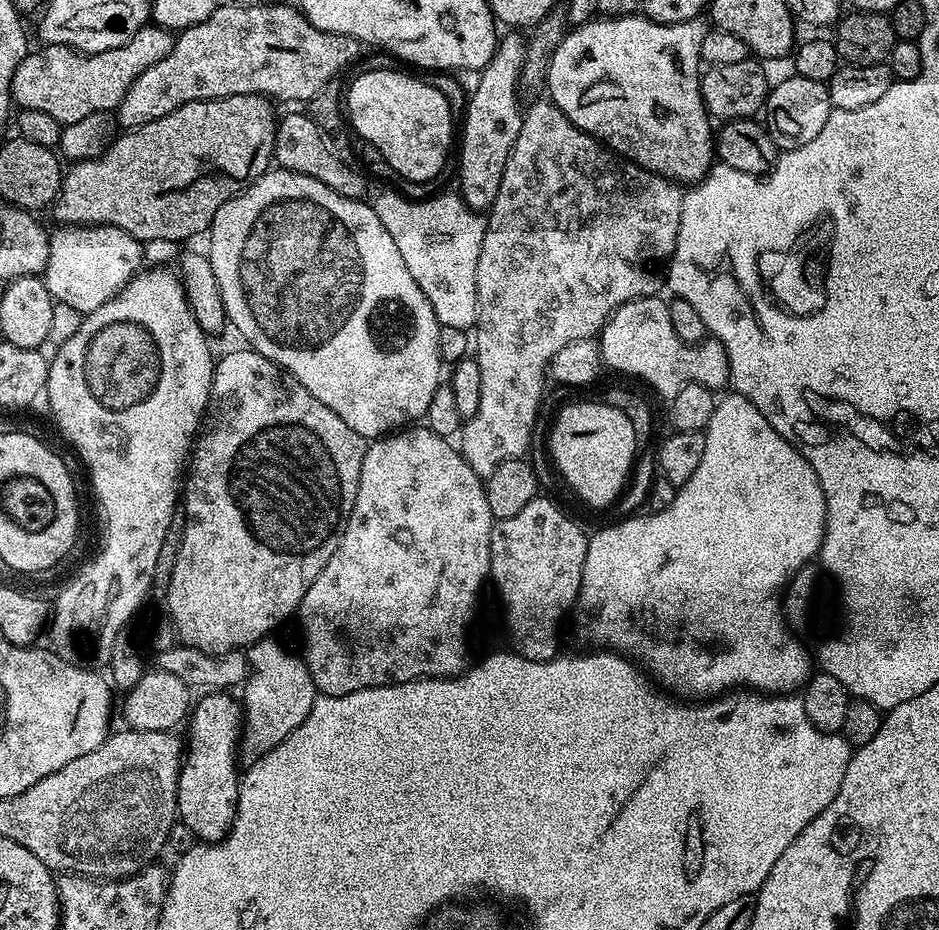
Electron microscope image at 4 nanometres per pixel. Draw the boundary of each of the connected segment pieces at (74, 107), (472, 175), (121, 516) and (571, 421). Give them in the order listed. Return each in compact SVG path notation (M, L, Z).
M149 22L139 28L122 46L118 46L114 50L102 50L98 54L76 52L61 44L44 44L37 52L36 49L29 51L27 58L14 70L12 103L17 109L25 112L46 114L62 126L82 122L87 116L100 116L105 114L104 112L111 113L120 105L122 98L126 98L126 90L130 90L130 86L138 78L138 74L150 70L150 66L154 66L154 62L162 62L162 58L166 58L166 54L170 54L173 39L173 33Z
M508 30L499 37L496 52L490 58L486 67L481 68L475 77L476 89L468 100L468 109L464 112L464 133L459 133L458 148L460 144L460 189L458 195L467 208L473 212L483 213L491 209L494 198L498 198L498 186L502 182L502 170L506 170L506 158L510 158L510 150L518 138L518 130L522 126L522 104L516 101L516 92L520 83L520 71L526 54L527 43L519 31Z
M152 268L141 270L132 277L128 285L116 293L114 299L98 306L98 310L87 313L83 317L77 333L64 344L55 349L56 357L51 357L48 365L48 382L46 385L46 400L48 396L48 408L52 411L52 420L56 428L76 447L76 452L88 463L88 472L92 475L92 488L104 507L104 545L100 553L65 586L54 600L54 611L50 616L50 633L52 632L51 651L62 657L71 664L87 665L88 660L95 658L99 652L107 653L118 632L129 627L133 622L132 615L144 604L144 599L149 599L152 590L152 575L154 574L154 562L158 562L158 550L162 550L162 538L166 538L166 530L170 530L170 518L178 512L178 484L176 479L181 479L186 468L186 461L194 447L194 441L198 435L198 429L204 419L204 412L208 408L208 396L212 392L212 370L214 367L214 355L208 349L209 337L198 326L194 314L188 305L188 299L184 293L184 281L175 271L168 268Z
M580 400L577 404L568 404L556 416L552 424L552 460L564 480L585 500L596 508L604 508L616 500L616 495L624 488L628 480L628 471L632 468L632 459L636 456L638 445L634 426L630 426L630 418L622 414L614 406L606 402L600 404L596 400Z

